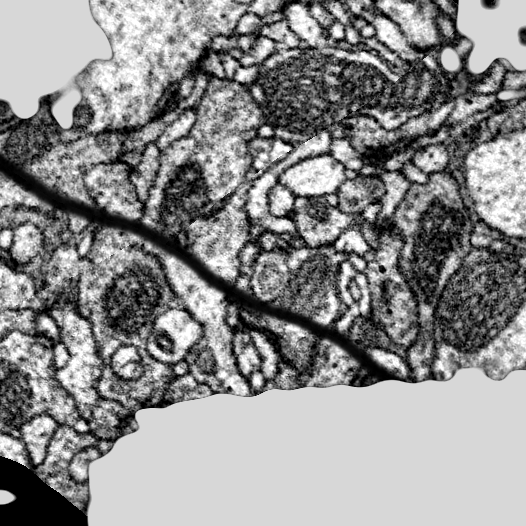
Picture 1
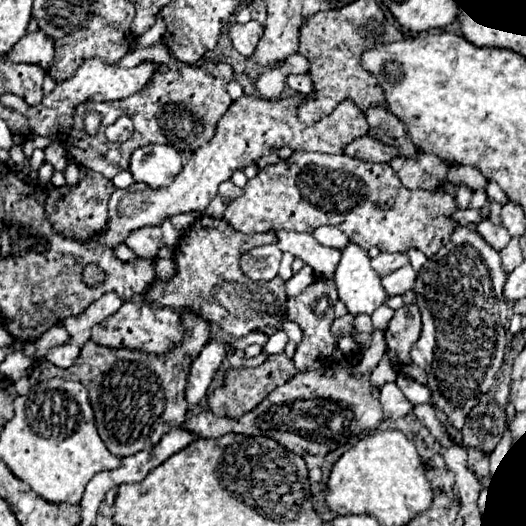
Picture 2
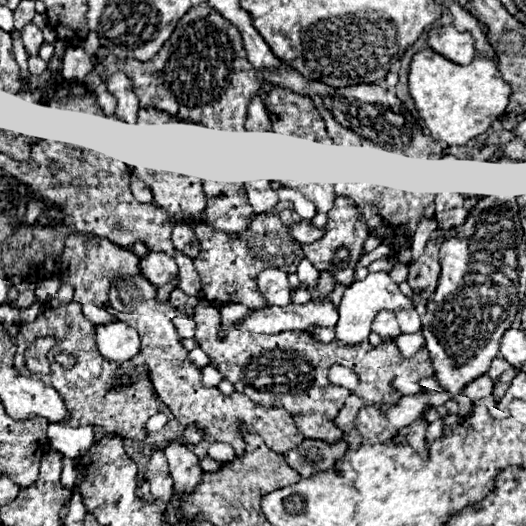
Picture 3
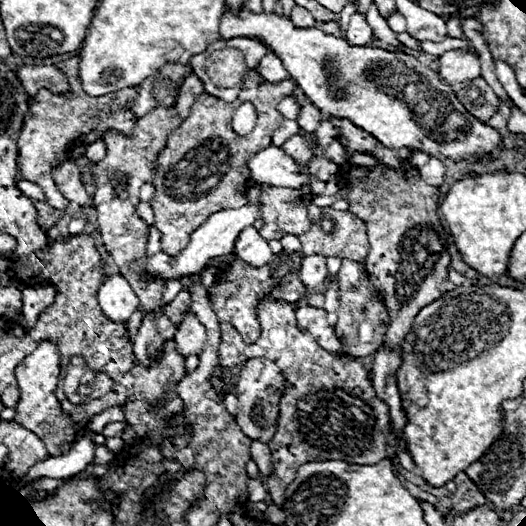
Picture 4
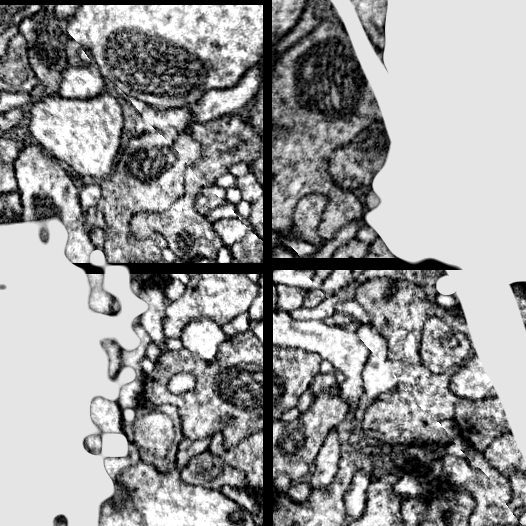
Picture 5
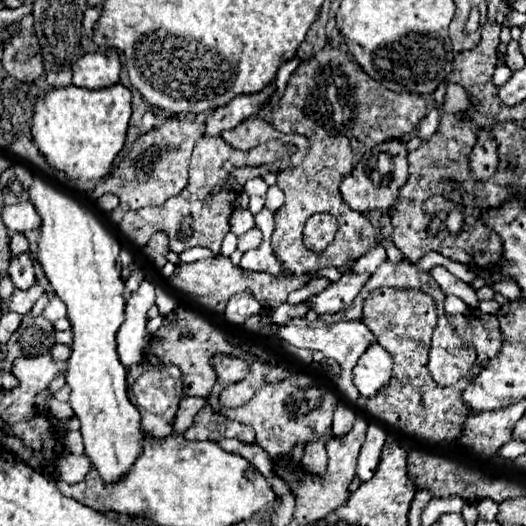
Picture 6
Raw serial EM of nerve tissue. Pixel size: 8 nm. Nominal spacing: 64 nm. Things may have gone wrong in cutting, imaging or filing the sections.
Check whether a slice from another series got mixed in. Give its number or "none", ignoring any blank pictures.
none

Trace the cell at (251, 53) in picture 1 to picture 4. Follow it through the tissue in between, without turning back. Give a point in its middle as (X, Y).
(302, 18)

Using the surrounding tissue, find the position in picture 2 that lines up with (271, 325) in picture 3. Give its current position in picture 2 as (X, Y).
(276, 224)

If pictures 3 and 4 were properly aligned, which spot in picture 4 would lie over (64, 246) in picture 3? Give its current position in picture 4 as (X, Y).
(157, 453)

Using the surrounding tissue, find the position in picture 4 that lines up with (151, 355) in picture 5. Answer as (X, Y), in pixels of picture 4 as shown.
(285, 116)

